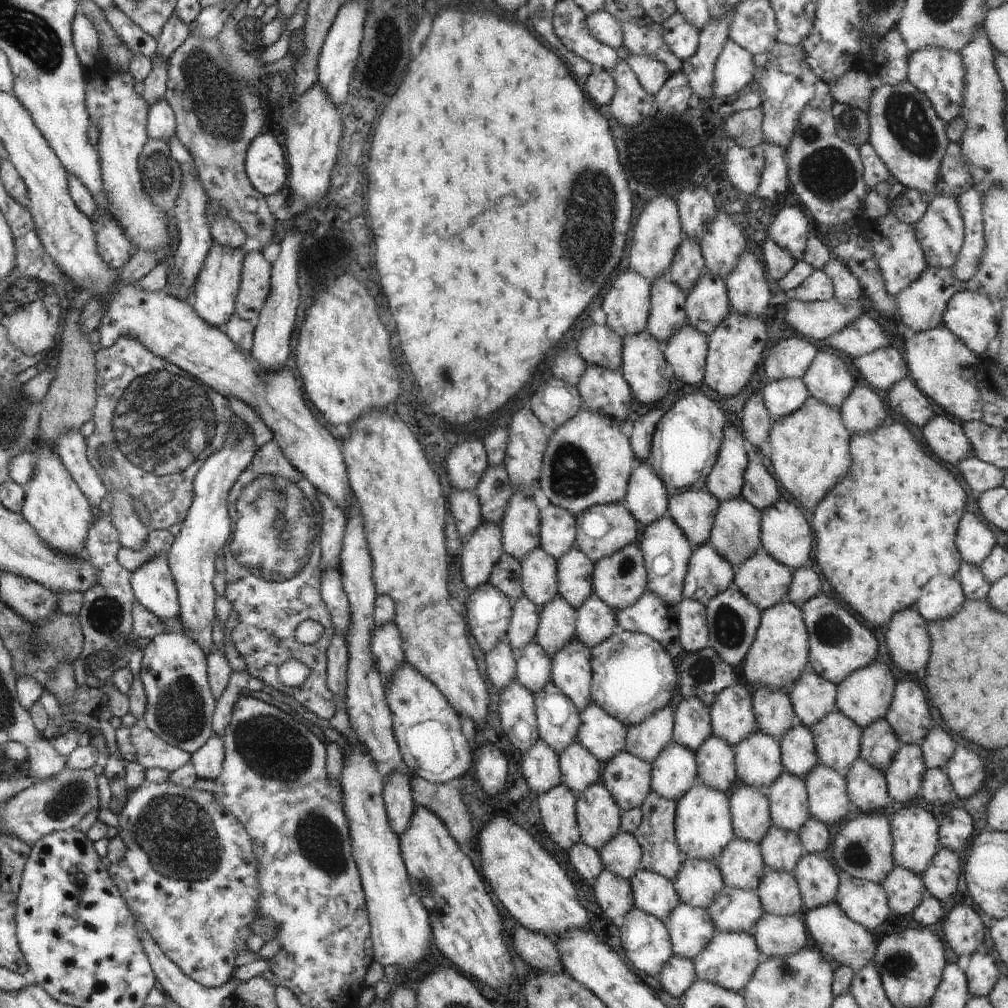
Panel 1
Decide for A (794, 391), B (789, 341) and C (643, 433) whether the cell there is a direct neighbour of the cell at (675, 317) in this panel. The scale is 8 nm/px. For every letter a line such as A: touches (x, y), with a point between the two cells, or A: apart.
A: apart
B: apart
C: apart

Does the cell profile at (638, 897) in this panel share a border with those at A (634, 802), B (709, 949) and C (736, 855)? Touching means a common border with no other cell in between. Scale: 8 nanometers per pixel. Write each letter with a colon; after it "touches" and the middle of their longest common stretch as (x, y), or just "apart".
A: apart
B: apart
C: apart

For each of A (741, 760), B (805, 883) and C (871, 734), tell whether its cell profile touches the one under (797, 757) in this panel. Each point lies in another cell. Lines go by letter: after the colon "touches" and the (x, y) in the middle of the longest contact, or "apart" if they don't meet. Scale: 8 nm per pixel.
A: touches (779, 757)
B: apart
C: apart

